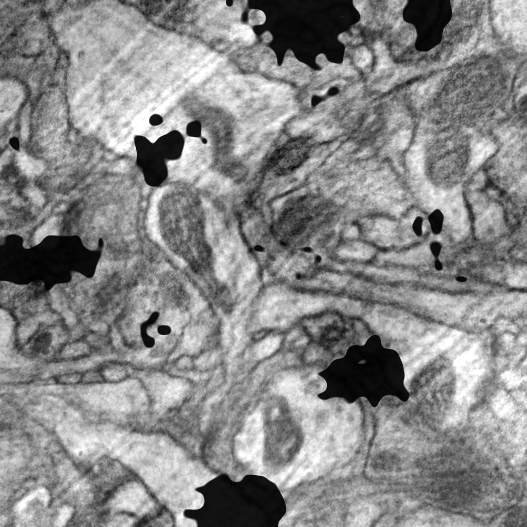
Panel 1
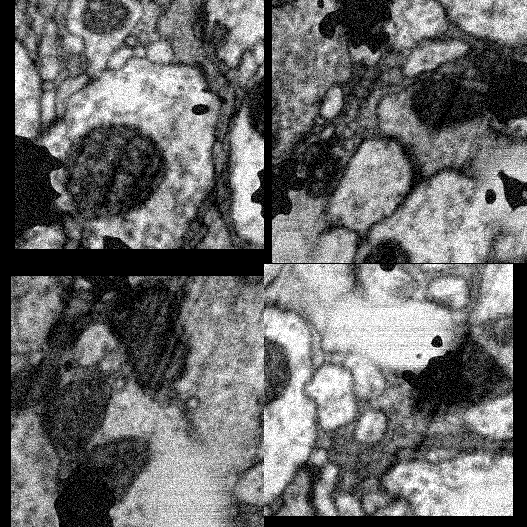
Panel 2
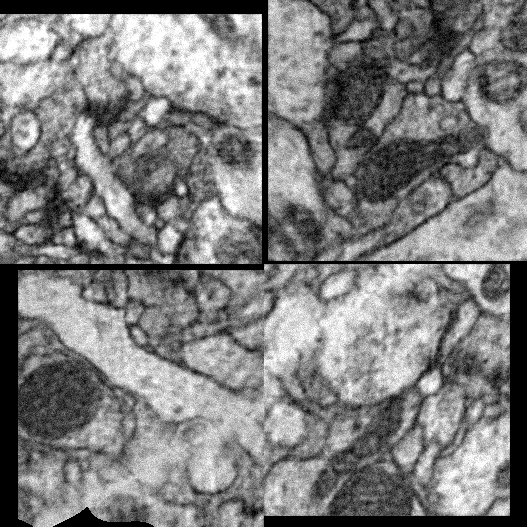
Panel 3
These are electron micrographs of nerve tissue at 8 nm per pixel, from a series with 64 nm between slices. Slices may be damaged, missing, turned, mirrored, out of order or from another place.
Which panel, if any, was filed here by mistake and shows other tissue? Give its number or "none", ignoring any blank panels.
2

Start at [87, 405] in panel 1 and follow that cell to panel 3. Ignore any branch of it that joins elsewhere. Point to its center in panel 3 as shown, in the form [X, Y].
[219, 358]

